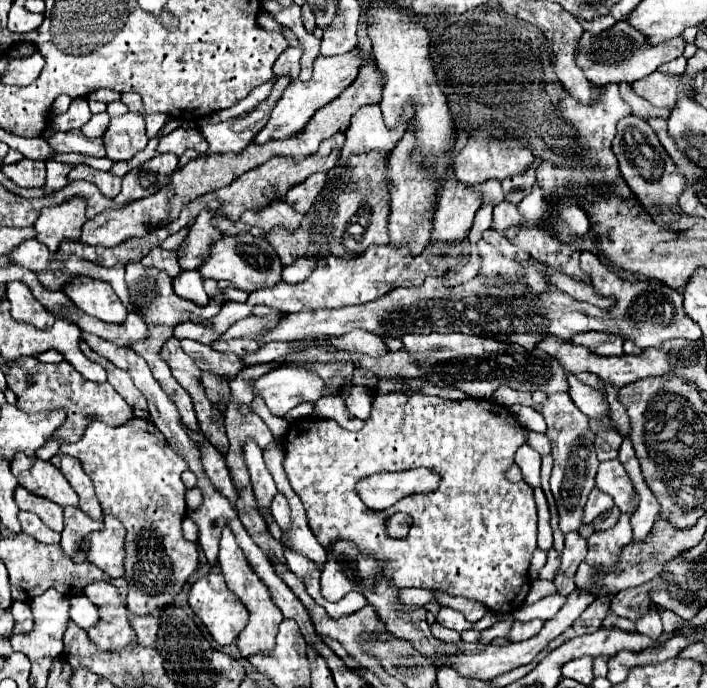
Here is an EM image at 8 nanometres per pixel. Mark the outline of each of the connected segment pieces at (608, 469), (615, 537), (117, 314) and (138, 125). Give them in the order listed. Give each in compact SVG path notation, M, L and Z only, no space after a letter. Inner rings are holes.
M615 458L615 460L605 460L599 466L599 472L595 476L595 486L609 494L615 500L615 506L621 512L633 514L635 506L637 506L637 492L623 468L623 464Z
M619 514L619 522L611 526L611 530L595 532L587 542L589 542L589 554L587 562L591 566L599 566L601 570L611 570L615 562L619 562L619 550L621 546L629 544L633 538L631 530L631 516Z
M75 278L63 288L63 292L77 308L103 322L119 324L127 318L125 306L115 298L113 288L107 286L107 282L93 278Z
M127 112L123 116L111 118L111 124L103 134L103 142L107 158L111 158L113 162L131 160L147 146L143 116Z

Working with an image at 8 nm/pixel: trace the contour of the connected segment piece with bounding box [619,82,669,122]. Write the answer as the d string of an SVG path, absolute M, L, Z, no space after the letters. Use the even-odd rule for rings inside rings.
M621 82L619 84L619 92L621 92L621 98L631 106L631 114L637 116L637 118L643 118L645 122L651 120L651 118L663 118L667 120L669 118L669 110L667 108L657 108L657 106L651 106L645 98L637 96L629 84Z

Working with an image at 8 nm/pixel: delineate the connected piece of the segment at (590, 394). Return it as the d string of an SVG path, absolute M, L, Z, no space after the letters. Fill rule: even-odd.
M567 372L567 380L569 380L569 396L583 414L587 414L591 418L603 418L603 416L609 418L611 416L609 404L601 396L599 390L579 382L579 378L573 372Z

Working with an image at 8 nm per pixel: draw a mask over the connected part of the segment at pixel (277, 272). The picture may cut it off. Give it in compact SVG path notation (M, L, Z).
M237 234L237 236L223 236L223 240L215 242L211 248L211 258L199 268L203 278L213 280L227 280L235 288L245 292L255 292L263 288L271 288L281 282L283 264L271 244L265 238L257 238L251 234Z

